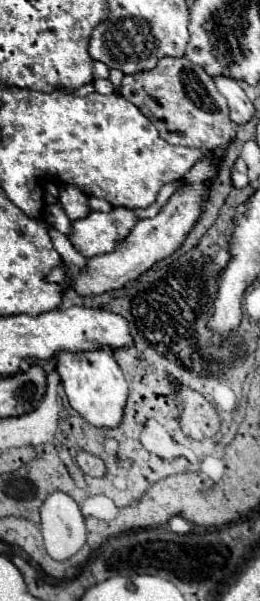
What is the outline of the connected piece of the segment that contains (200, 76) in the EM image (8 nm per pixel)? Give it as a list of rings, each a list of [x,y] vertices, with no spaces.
[[[164,57],[154,71],[126,75],[122,81],[122,95],[146,113],[160,137],[172,145],[226,153],[228,145],[236,139],[236,125],[230,121],[228,105],[218,93],[212,77],[202,67],[194,67],[186,57]]]

